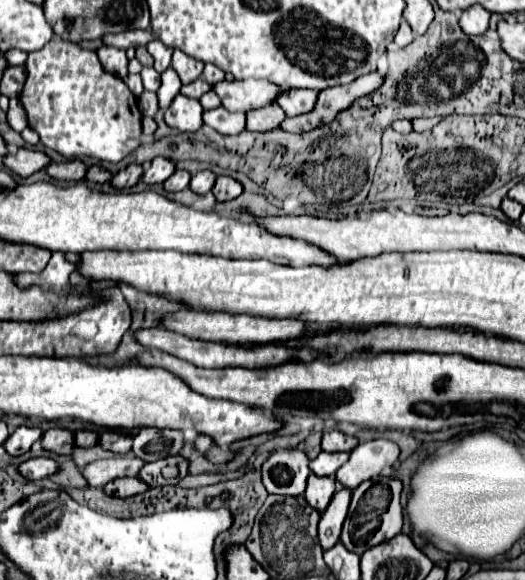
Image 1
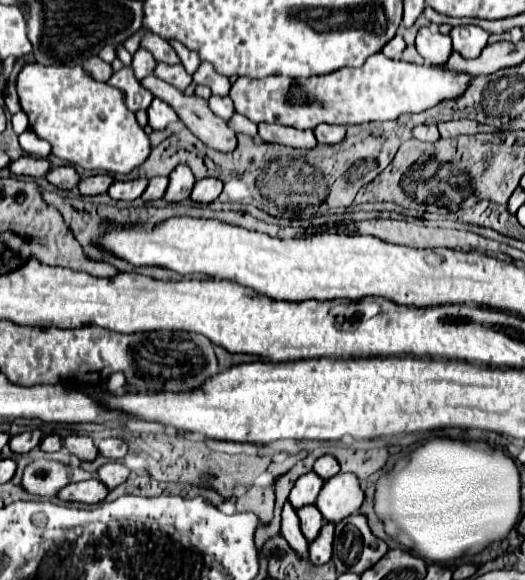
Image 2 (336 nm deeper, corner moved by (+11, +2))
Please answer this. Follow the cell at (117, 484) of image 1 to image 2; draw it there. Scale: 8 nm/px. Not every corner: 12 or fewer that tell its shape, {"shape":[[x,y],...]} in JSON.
{"shape":[[98,479],[66,485],[62,501],[96,505],[108,489]]}

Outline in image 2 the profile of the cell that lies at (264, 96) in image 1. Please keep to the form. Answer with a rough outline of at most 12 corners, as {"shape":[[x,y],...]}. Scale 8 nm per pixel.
{"shape":[[374,53],[328,75],[240,77],[252,123],[394,121],[474,77]]}

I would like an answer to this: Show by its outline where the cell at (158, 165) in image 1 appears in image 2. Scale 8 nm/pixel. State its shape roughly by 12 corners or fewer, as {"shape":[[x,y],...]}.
{"shape":[[146,179],[116,181],[108,195],[116,201],[132,201],[146,189]]}

